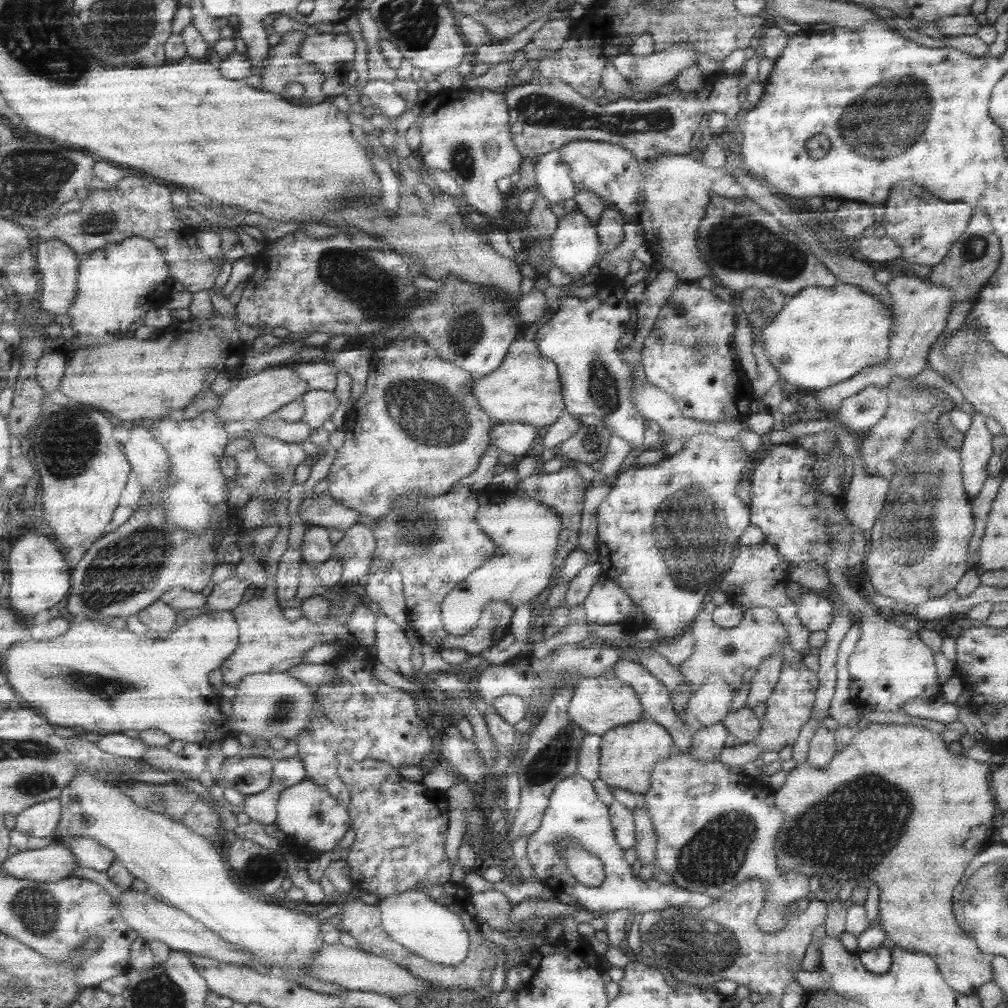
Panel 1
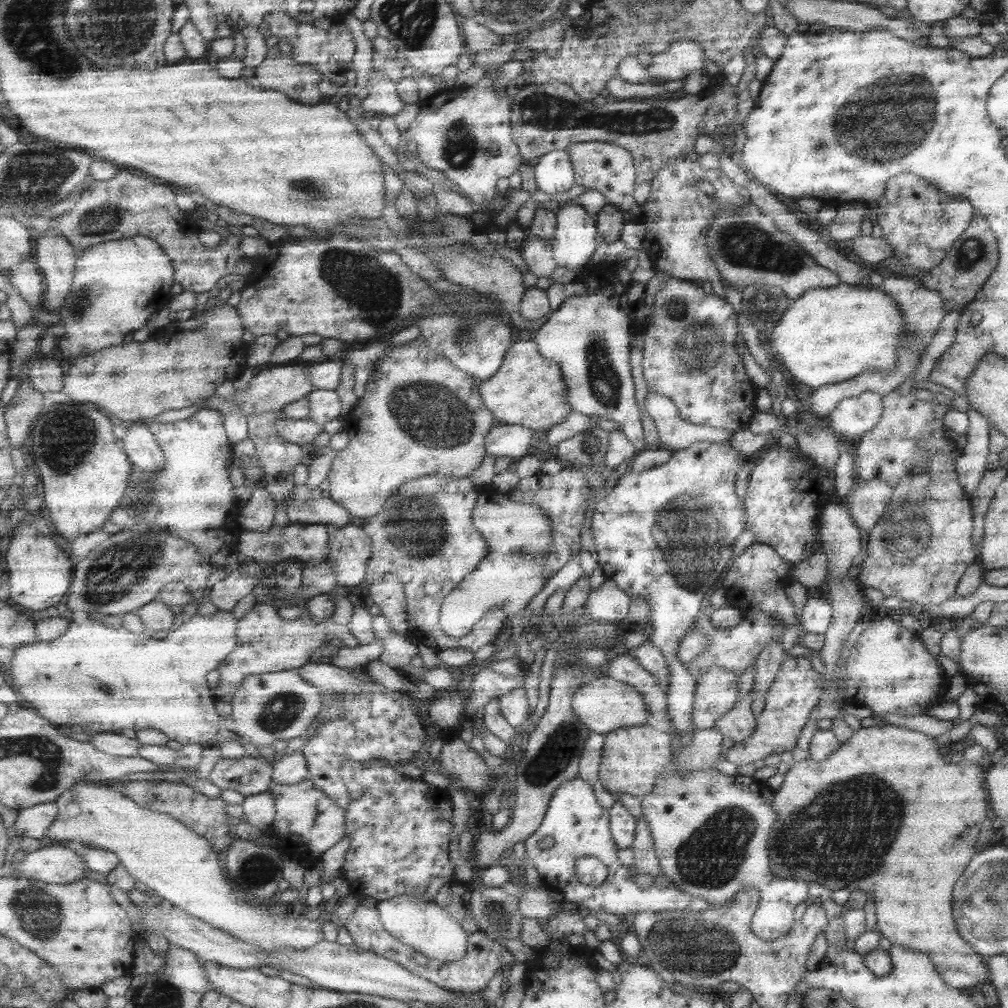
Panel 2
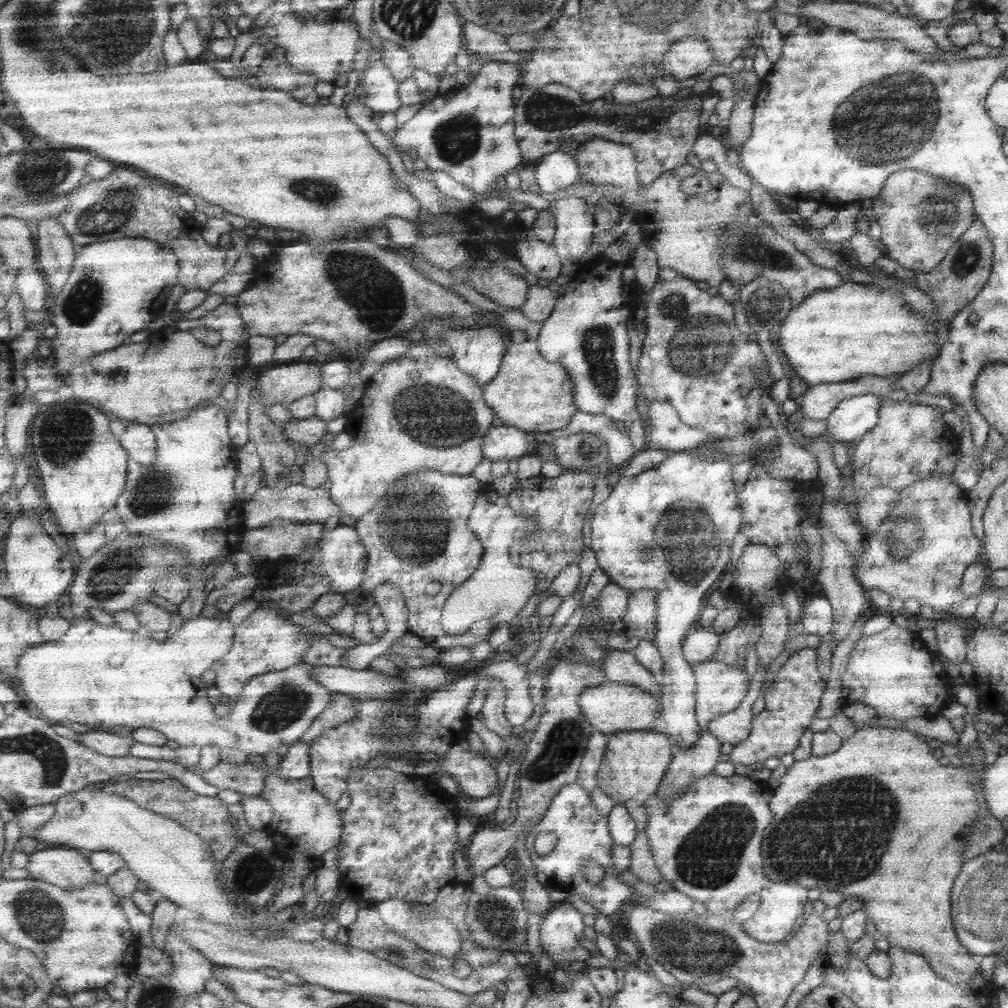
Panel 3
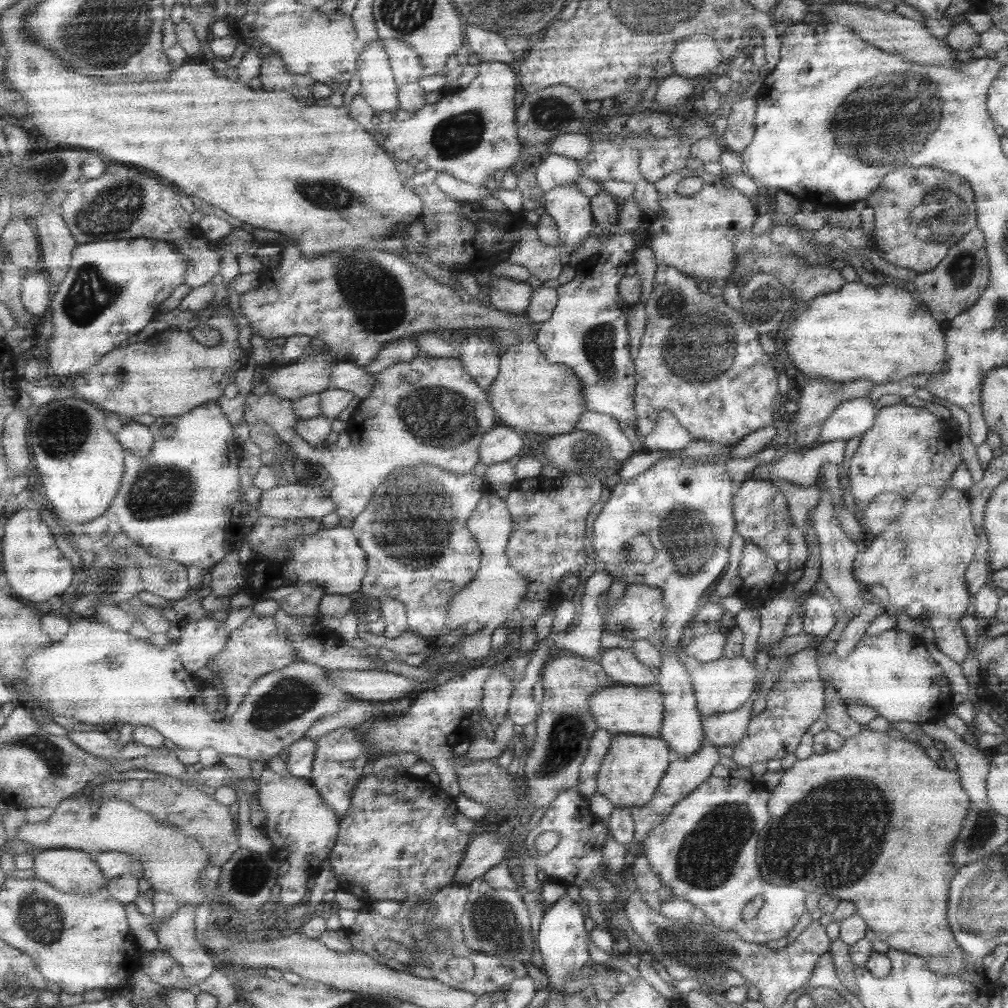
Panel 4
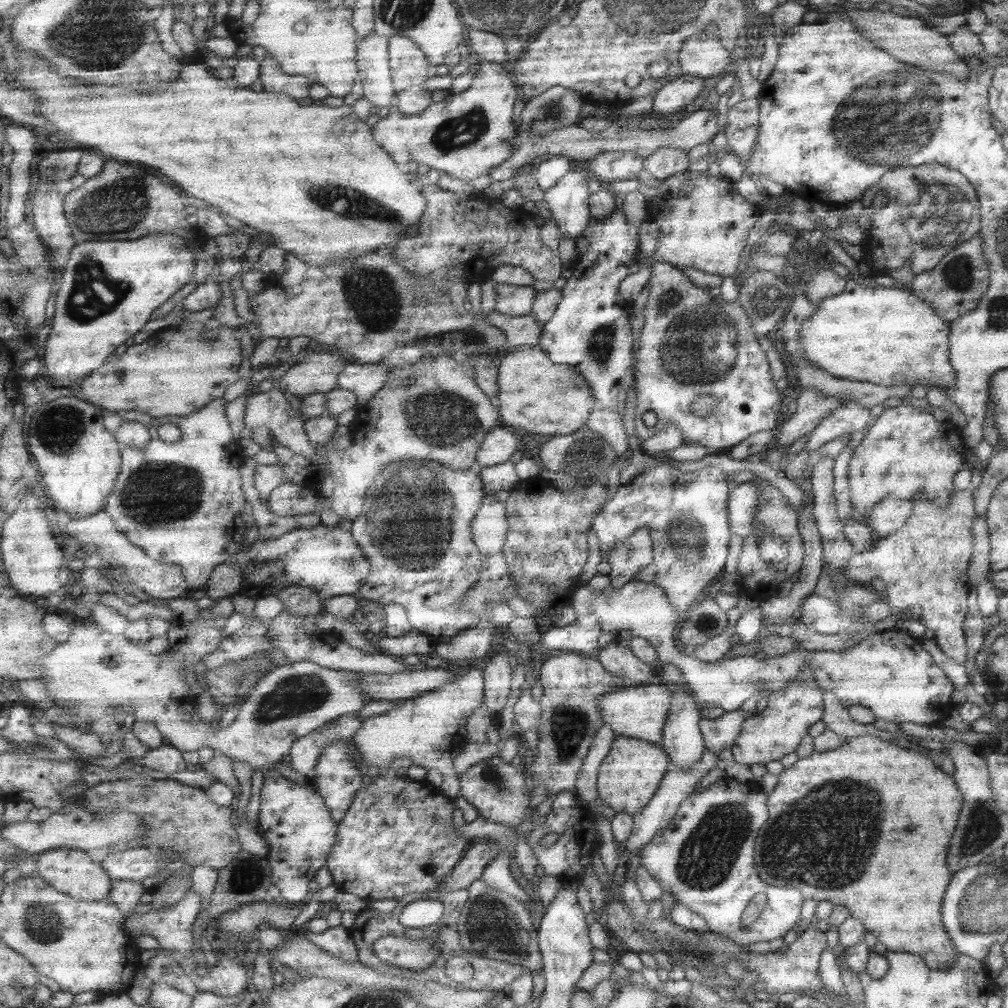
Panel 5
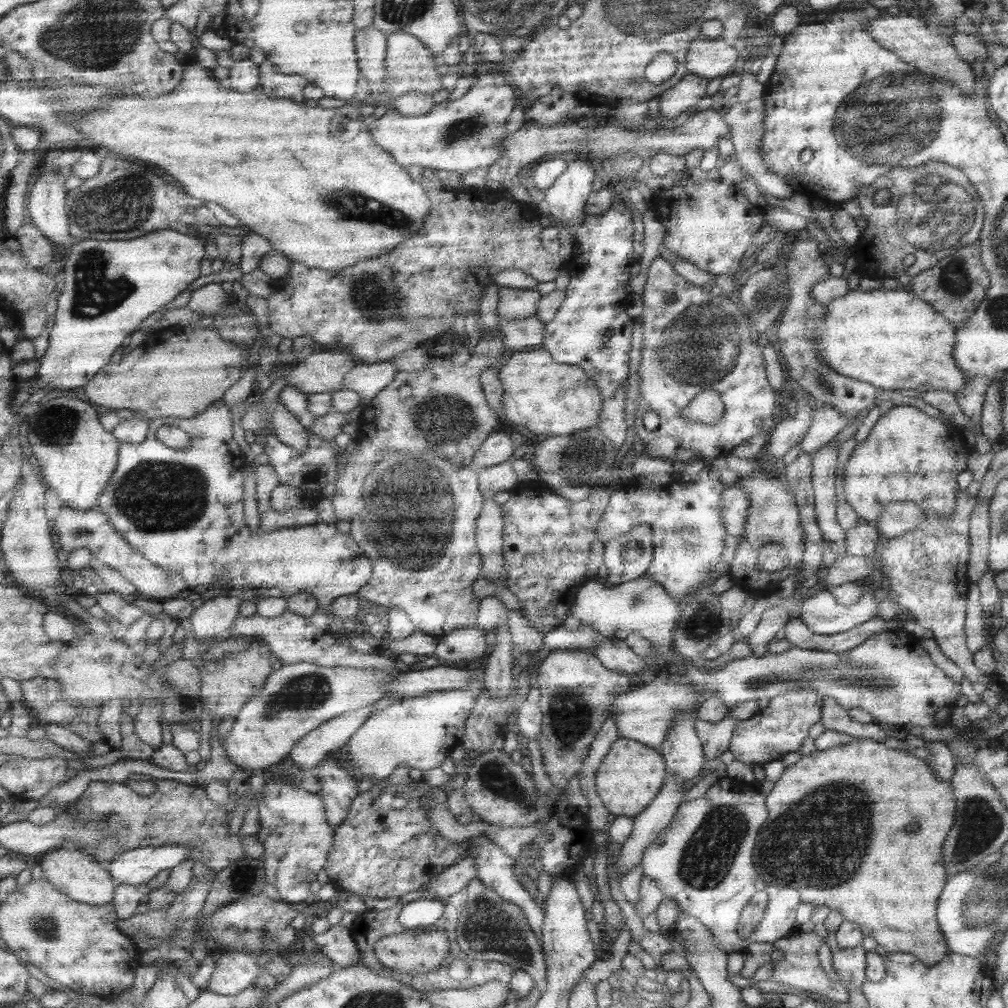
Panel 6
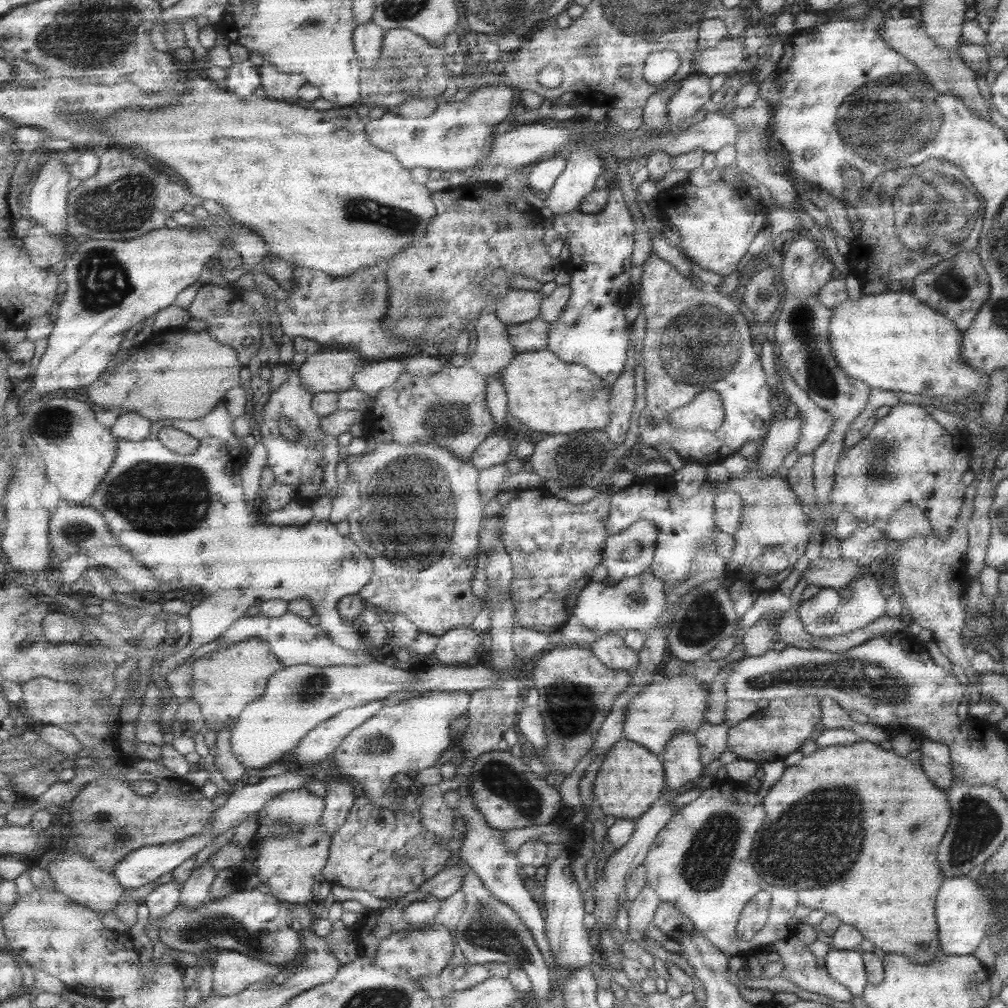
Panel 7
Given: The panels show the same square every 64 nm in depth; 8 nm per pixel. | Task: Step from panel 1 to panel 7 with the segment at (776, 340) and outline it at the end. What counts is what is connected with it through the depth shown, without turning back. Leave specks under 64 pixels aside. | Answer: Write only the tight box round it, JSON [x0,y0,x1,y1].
[828,291,988,405]

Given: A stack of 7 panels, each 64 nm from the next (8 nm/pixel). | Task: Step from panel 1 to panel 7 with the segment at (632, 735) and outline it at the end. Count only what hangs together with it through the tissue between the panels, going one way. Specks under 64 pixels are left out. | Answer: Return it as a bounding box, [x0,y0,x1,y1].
[593,738,664,821]

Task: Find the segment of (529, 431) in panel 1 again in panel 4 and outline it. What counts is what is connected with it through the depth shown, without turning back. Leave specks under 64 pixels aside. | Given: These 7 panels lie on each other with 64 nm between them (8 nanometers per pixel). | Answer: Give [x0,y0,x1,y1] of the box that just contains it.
[479,424,523,466]

